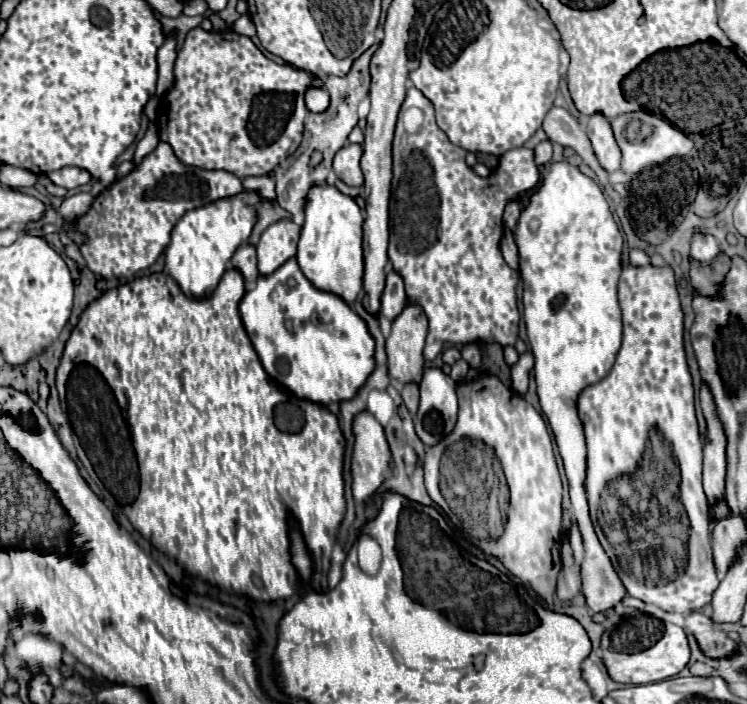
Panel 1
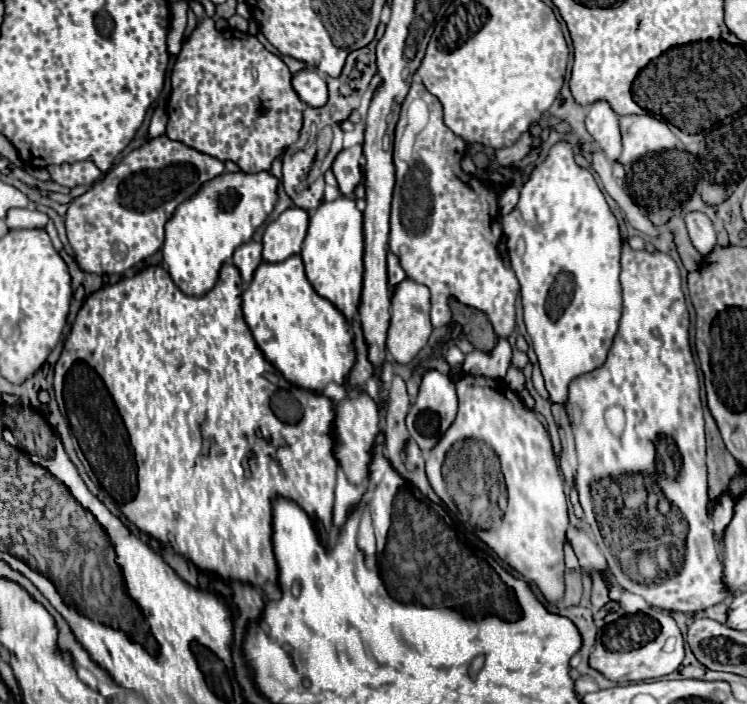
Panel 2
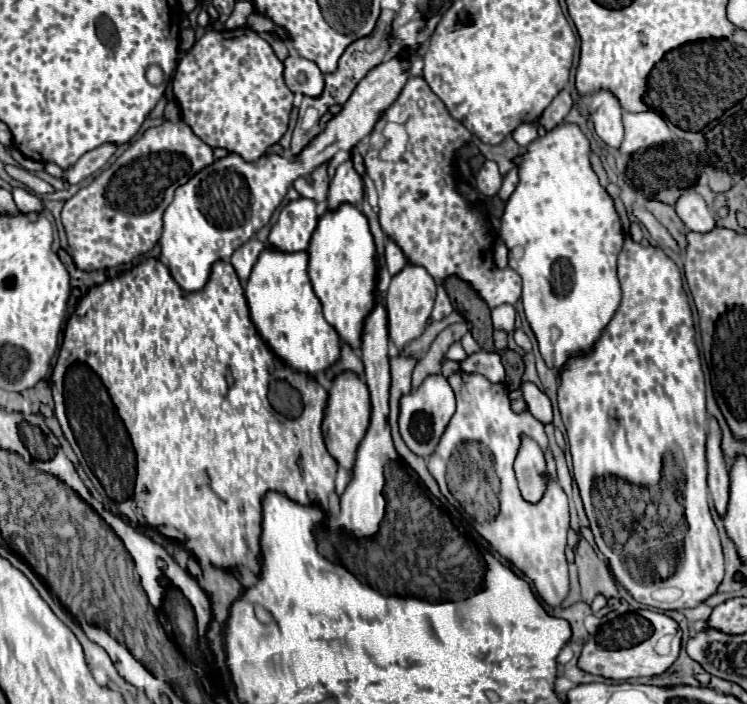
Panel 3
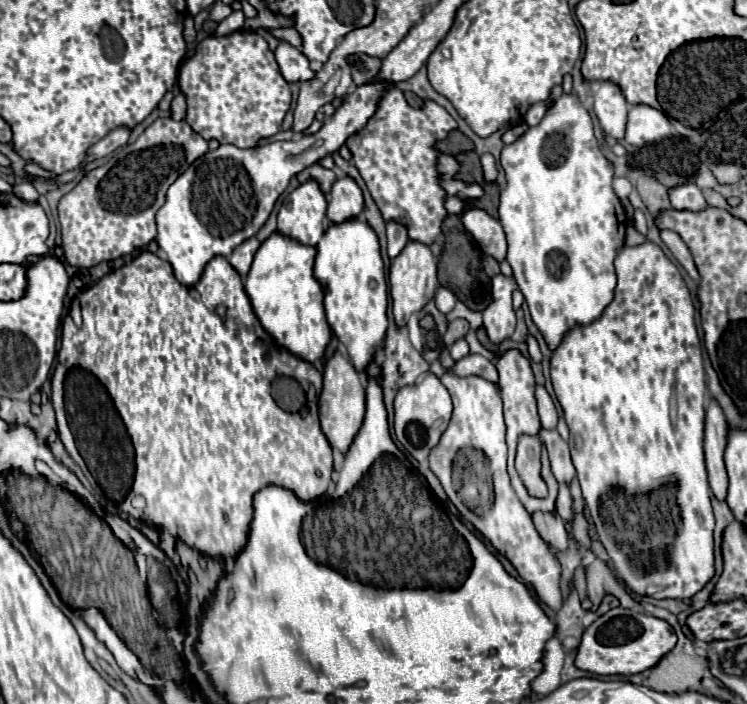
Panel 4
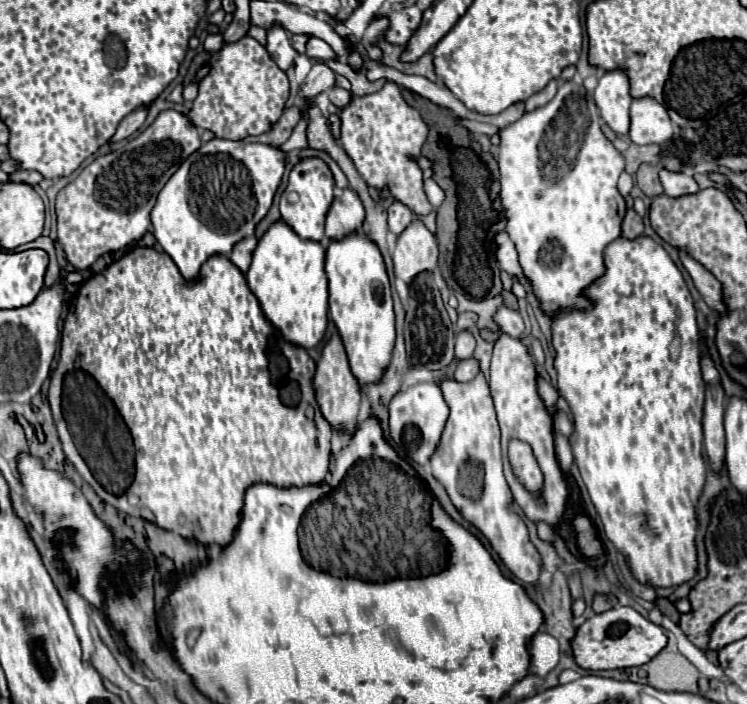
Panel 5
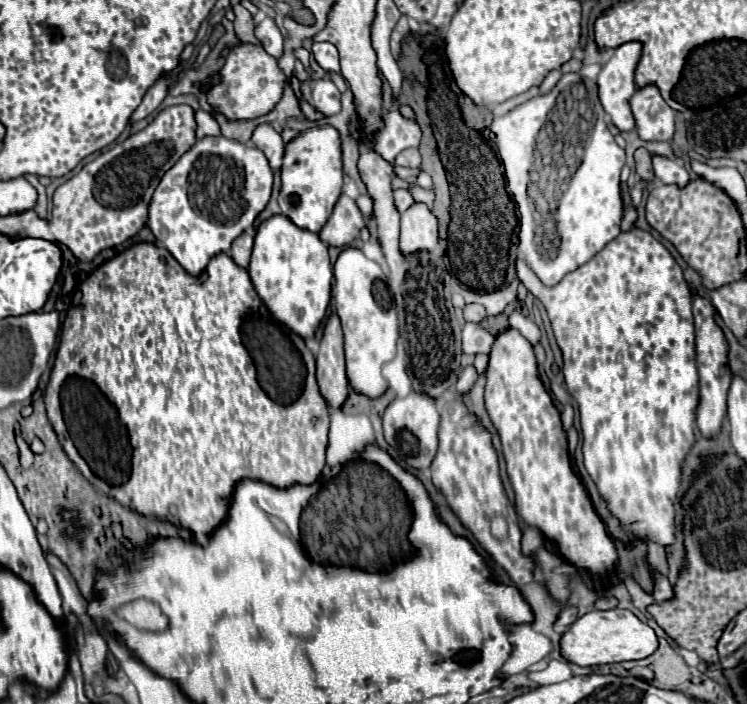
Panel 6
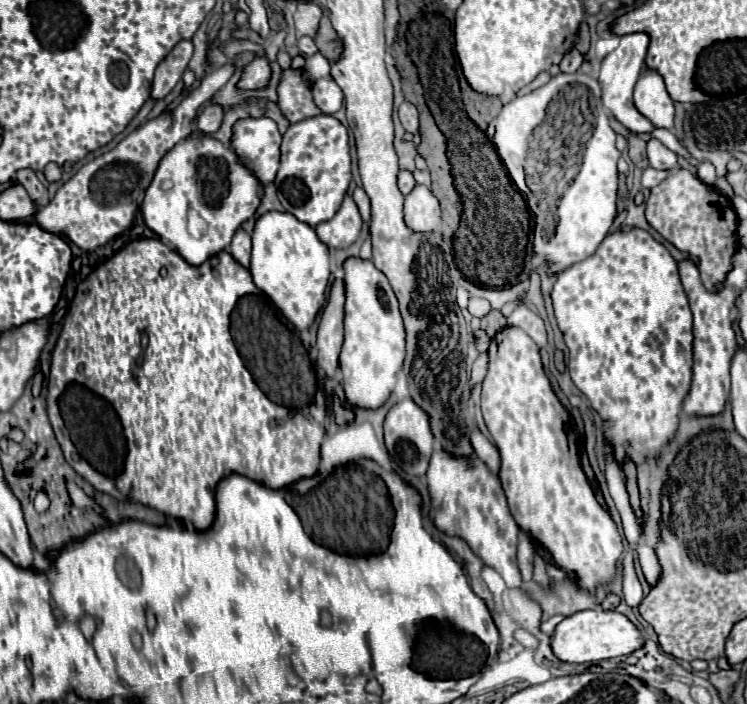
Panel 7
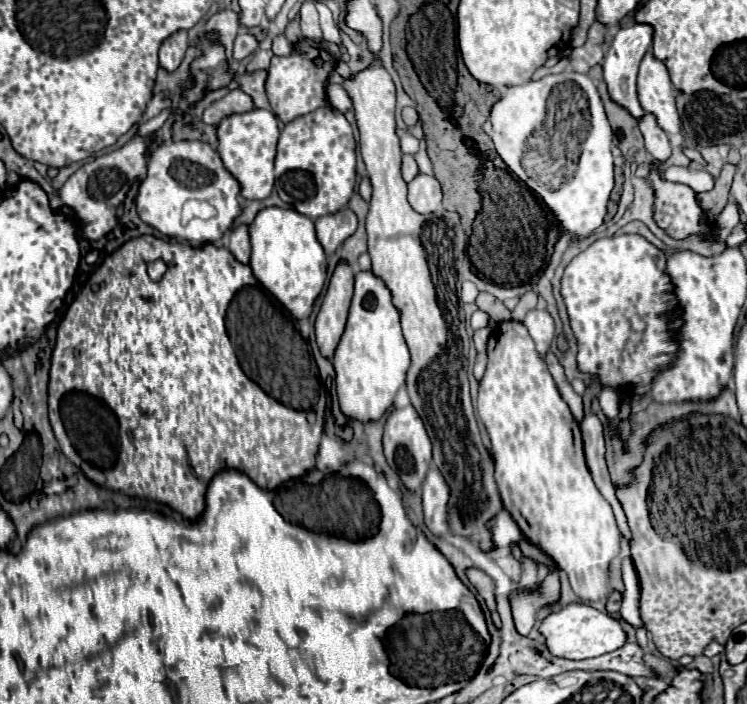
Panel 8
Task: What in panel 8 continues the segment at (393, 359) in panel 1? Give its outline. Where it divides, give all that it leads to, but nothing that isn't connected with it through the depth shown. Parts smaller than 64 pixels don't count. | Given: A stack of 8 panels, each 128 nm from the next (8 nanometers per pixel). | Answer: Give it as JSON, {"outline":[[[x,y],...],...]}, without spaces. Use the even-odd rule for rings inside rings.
{"outline":[[[418,174],[408,184],[408,202],[418,214],[434,214],[442,206],[442,192],[440,184],[434,176]]]}

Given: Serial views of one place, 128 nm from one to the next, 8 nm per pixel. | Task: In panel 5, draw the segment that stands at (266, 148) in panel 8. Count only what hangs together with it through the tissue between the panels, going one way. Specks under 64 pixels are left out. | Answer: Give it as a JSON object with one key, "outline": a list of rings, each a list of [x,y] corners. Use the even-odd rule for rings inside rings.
{"outline":[[[302,118],[302,120],[300,120],[300,124],[294,128],[294,132],[292,132],[290,140],[288,140],[286,144],[282,144],[280,148],[282,148],[284,152],[292,152],[292,150],[304,150],[304,148],[308,148],[308,140],[306,140],[306,128],[308,128],[308,120],[306,120],[306,118]]]}

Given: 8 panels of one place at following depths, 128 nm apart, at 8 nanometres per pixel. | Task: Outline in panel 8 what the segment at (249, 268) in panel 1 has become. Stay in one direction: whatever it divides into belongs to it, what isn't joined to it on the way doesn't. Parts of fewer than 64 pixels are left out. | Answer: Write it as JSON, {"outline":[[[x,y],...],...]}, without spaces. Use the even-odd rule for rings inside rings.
{"outline":[[[236,226],[230,232],[228,240],[228,250],[234,254],[234,258],[242,264],[248,264],[250,260],[250,236],[248,236],[248,226]]]}

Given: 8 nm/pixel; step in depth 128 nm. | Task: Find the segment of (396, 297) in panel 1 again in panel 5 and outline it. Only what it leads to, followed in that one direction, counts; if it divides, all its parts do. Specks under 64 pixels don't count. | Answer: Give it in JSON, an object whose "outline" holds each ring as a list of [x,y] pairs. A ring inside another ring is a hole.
{"outline":[[[392,202],[388,206],[388,228],[394,236],[400,236],[410,226],[412,220],[414,214],[406,206],[400,206],[400,202]]]}

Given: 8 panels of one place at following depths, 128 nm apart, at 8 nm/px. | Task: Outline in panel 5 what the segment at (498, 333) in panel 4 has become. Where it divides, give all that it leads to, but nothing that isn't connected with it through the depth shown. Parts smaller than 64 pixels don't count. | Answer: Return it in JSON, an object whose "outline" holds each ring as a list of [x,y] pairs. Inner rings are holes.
{"outline":[[[500,306],[500,308],[494,312],[494,322],[498,324],[500,332],[510,334],[512,338],[522,336],[522,332],[524,332],[522,316],[520,316],[516,310],[510,310],[510,308],[506,308],[506,306]]]}

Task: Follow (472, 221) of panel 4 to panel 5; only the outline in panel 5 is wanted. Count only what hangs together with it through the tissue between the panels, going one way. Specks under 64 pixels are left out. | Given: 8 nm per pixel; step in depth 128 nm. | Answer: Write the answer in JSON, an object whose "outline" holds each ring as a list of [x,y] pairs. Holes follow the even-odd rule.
{"outline":[[[426,180],[426,182],[424,182],[424,190],[426,190],[426,194],[428,194],[430,204],[432,204],[434,208],[440,208],[440,204],[444,202],[444,192],[442,192],[442,188],[440,188],[434,180]],[[496,232],[494,238],[492,238],[492,242],[494,242],[494,246],[496,246],[492,254],[494,254],[498,266],[500,266],[502,270],[506,270],[508,274],[518,276],[518,280],[520,280],[522,284],[528,284],[528,282],[522,278],[522,274],[520,274],[518,254],[516,254],[514,244],[512,244],[512,240],[508,238],[508,234],[506,234],[506,232]]]}

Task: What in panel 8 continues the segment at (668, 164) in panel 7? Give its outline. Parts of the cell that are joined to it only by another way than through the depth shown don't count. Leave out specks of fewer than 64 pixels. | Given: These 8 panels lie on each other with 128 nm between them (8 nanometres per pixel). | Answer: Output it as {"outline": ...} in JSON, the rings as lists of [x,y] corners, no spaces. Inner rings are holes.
{"outline":[[[646,114],[640,120],[640,132],[644,134],[648,154],[656,162],[666,162],[672,156],[672,148],[670,148],[668,136],[664,134],[664,130],[660,130],[660,126],[656,126],[656,118],[652,118],[652,114]]]}

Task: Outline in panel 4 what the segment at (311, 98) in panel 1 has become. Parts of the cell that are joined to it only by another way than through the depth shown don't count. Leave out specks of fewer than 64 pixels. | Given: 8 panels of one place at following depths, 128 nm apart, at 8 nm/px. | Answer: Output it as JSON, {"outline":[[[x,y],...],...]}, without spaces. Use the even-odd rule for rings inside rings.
{"outline":[[[280,42],[276,48],[276,62],[280,66],[280,72],[288,84],[292,82],[308,82],[316,78],[316,72],[310,68],[310,60],[288,42]]]}

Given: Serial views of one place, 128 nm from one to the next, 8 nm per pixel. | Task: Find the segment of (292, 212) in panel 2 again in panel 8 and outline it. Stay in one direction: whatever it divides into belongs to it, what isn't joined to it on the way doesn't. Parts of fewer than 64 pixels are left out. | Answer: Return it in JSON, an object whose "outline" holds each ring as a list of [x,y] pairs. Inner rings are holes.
{"outline":[[[322,106],[284,126],[278,140],[276,186],[278,196],[296,212],[316,220],[342,210],[356,184],[356,142],[342,112]]]}

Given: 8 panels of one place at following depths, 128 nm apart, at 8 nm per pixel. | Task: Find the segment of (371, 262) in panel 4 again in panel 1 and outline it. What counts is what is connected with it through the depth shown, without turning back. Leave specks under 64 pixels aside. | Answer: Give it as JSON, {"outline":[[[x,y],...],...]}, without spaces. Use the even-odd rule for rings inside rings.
{"outline":[[[314,184],[306,196],[306,220],[298,242],[298,266],[320,290],[334,292],[348,304],[358,298],[364,276],[362,224],[364,214],[354,198],[342,194],[332,184]]]}

